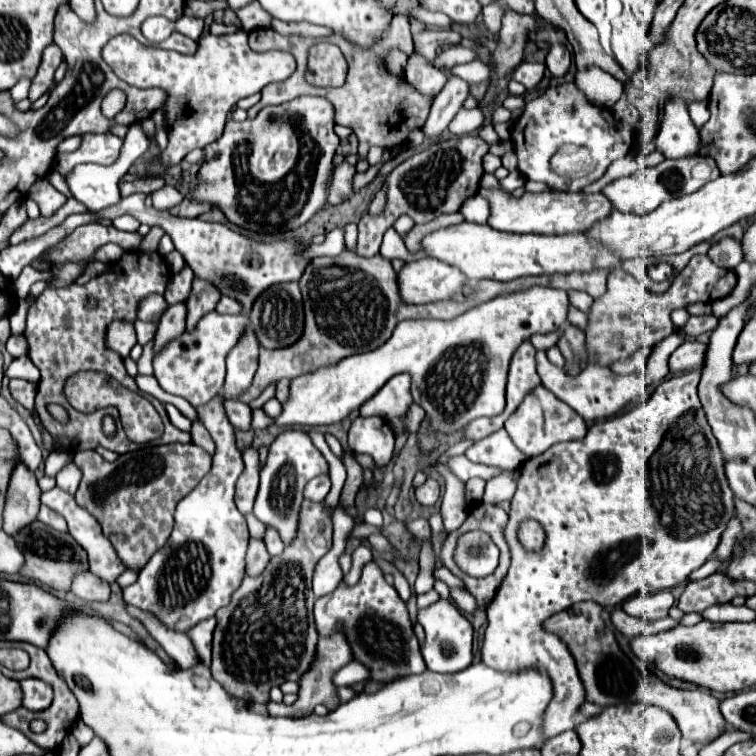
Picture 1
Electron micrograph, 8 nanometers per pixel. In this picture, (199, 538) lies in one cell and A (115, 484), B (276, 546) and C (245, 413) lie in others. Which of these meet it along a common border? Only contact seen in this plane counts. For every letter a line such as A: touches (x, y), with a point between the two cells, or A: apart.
A: touches (174, 512)
B: apart
C: touches (227, 414)

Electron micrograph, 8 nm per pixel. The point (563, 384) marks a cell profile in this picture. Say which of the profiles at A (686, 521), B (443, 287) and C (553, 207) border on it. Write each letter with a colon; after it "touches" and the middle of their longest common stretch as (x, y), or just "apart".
A: touches (606, 418)
B: apart
C: apart

